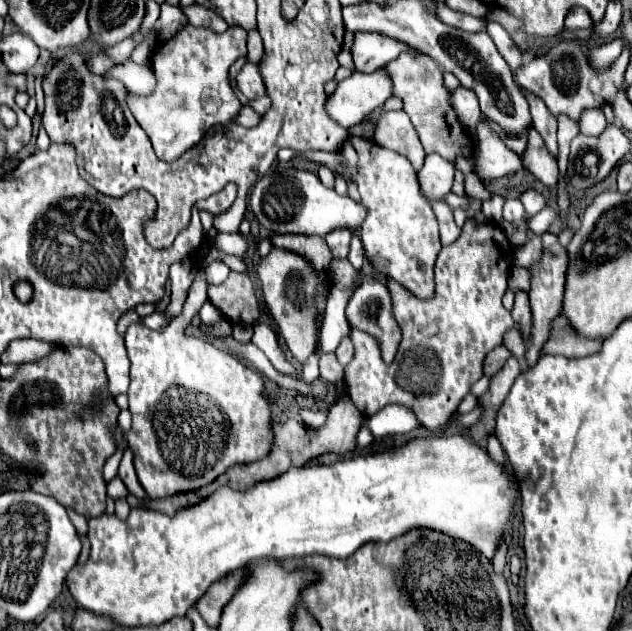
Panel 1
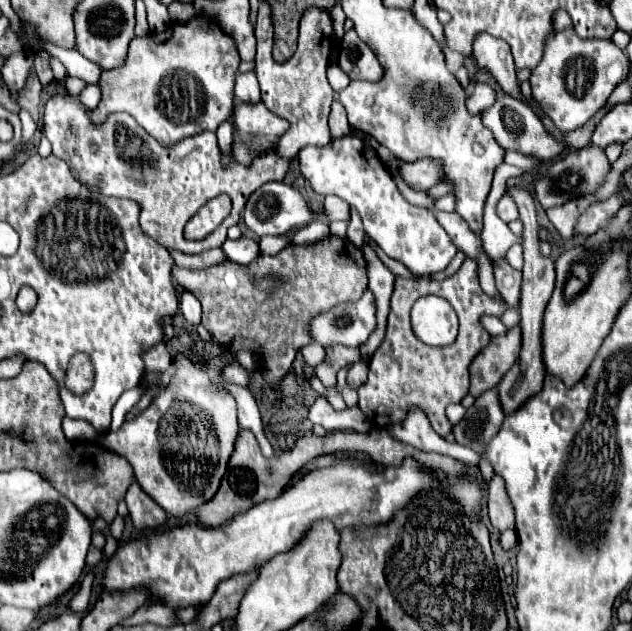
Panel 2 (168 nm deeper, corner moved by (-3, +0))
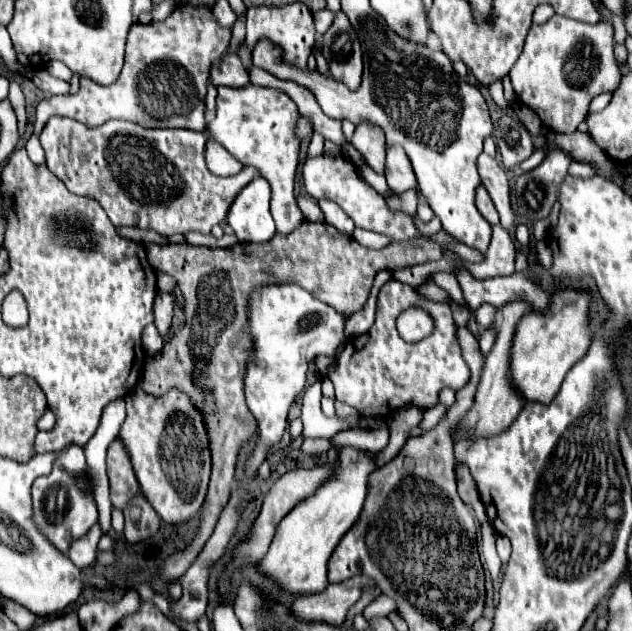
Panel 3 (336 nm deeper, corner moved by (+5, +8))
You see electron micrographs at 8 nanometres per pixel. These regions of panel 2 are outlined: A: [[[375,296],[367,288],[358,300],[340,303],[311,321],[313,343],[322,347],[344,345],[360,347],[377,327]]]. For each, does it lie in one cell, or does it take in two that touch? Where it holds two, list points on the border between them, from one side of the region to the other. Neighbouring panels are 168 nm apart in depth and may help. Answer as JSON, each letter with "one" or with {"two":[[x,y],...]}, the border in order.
{"A":"one"}

